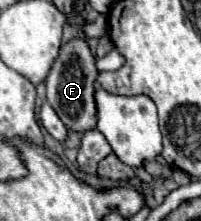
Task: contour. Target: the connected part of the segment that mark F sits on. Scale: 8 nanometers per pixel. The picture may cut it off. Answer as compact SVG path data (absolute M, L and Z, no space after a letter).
M70 39L60 47L60 55L46 77L46 95L48 103L54 107L54 111L70 131L90 131L96 127L94 87L98 73L100 71L96 67L96 57L90 51L86 39Z

